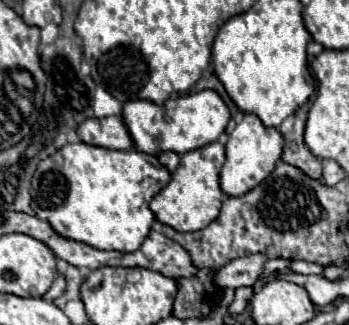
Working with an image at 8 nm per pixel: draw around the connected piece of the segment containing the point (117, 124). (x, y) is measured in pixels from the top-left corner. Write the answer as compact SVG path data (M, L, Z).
M112 115L104 119L96 119L96 117L84 119L76 131L80 141L88 145L96 145L112 151L128 151L134 147L120 115Z

